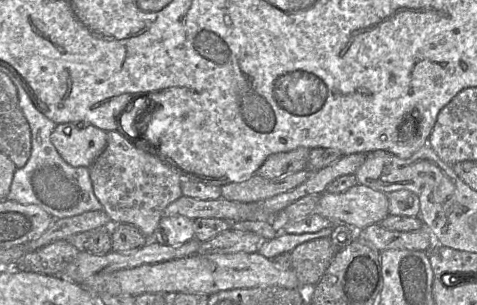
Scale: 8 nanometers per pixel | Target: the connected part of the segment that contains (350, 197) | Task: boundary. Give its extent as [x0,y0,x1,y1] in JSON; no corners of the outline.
[315,183,389,231]

